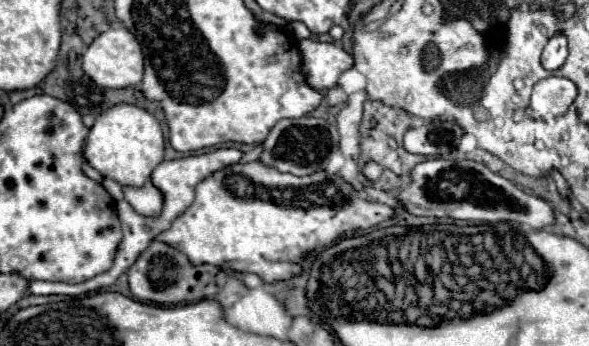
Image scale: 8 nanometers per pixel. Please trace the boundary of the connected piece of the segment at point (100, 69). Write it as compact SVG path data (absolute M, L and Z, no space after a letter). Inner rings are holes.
M109 28L99 34L83 54L83 70L95 84L103 88L129 88L137 86L143 80L143 52L139 42L127 28Z

